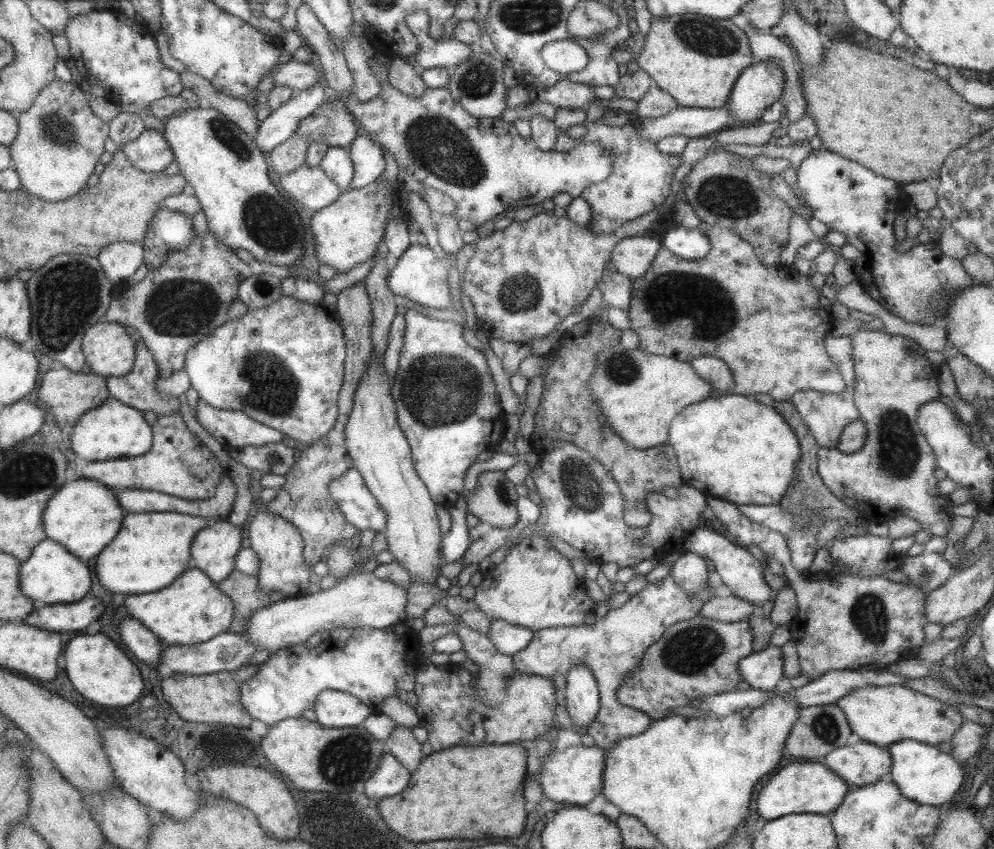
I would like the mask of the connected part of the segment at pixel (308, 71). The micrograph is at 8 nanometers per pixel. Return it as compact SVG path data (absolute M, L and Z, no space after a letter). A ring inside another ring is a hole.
M293 58L283 64L275 63L269 73L273 86L289 87L295 93L322 81L321 71L316 64L305 64Z

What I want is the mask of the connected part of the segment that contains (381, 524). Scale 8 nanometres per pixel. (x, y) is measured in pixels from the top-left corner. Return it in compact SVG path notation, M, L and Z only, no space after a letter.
M353 467L345 470L341 476L329 482L327 489L347 523L359 531L373 529L375 532L383 532L385 530L387 516L369 490L365 488L365 482L358 470Z

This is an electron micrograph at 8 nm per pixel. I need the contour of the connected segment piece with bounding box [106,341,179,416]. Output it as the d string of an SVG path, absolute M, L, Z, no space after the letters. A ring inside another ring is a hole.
M143 342L134 344L133 366L123 376L106 377L107 393L125 406L140 411L153 410L156 416L171 416L179 412L177 397L163 397L155 391L157 363Z

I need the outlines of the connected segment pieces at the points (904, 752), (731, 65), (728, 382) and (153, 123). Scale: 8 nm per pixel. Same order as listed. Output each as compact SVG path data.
M901 740L899 743L887 746L891 755L891 780L906 799L919 804L939 806L951 801L957 788L965 778L963 764L957 762L946 752L941 752L937 746L919 743L917 740Z
M685 13L662 17L652 15L643 49L636 54L635 62L655 82L655 86L673 97L678 106L711 109L726 105L734 81L745 67L751 65L752 58L747 35L735 23L729 19L710 19L700 14Z
M699 355L687 361L697 376L715 390L731 392L734 389L731 371L721 359L711 355Z
M94 9L85 15L70 17L65 24L63 35L68 41L69 57L75 62L77 72L87 79L89 84L97 84L97 86L105 88L107 90L107 100L112 104L119 105L121 113L135 114L144 123L145 129L163 132L163 122L151 117L148 110L145 109L148 108L149 104L163 96L179 95L184 86L179 79L179 73L165 67L159 59L154 35L147 24L137 24L134 19L126 17L116 9L110 12Z

